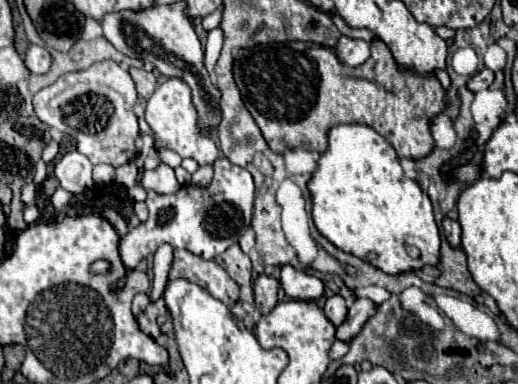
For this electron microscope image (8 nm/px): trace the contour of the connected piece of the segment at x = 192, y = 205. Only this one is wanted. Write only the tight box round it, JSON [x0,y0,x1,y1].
[119,157,255,271]

